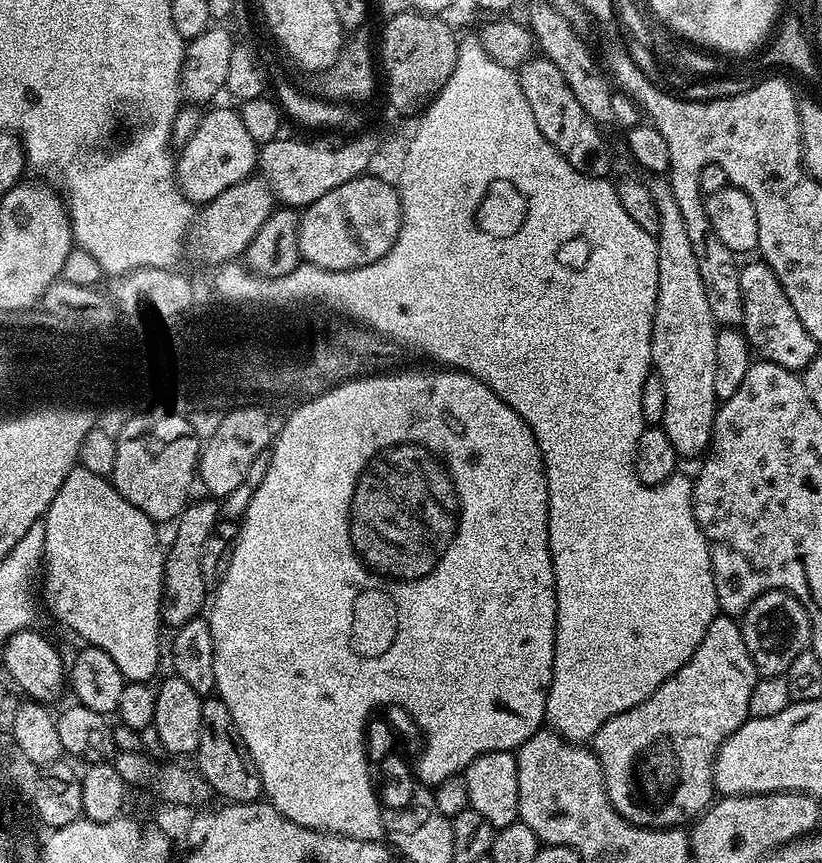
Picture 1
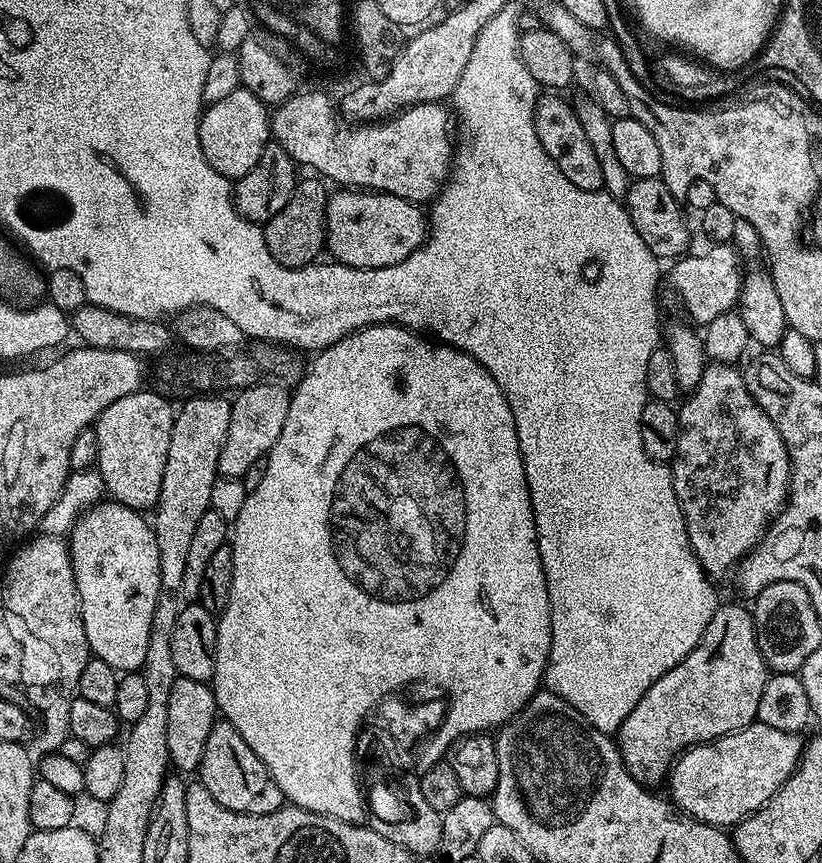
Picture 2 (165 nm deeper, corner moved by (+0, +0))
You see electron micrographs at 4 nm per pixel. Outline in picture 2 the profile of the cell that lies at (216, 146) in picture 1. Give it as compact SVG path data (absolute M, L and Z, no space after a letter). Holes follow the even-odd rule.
M244 87L234 90L234 94L226 94L226 98L219 102L207 105L200 118L200 141L202 154L206 154L206 162L210 162L210 166L214 166L218 174L227 176L233 182L254 170L271 135L269 105L250 94L250 90Z

